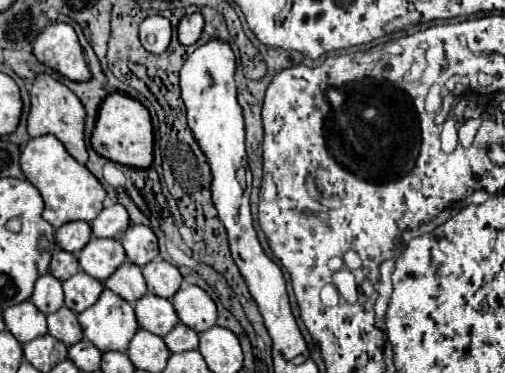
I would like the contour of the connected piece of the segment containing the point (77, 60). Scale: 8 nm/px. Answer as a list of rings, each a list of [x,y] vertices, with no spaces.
[[[51,22],[45,26],[33,40],[33,54],[39,62],[73,82],[91,78],[77,34],[65,22]]]

